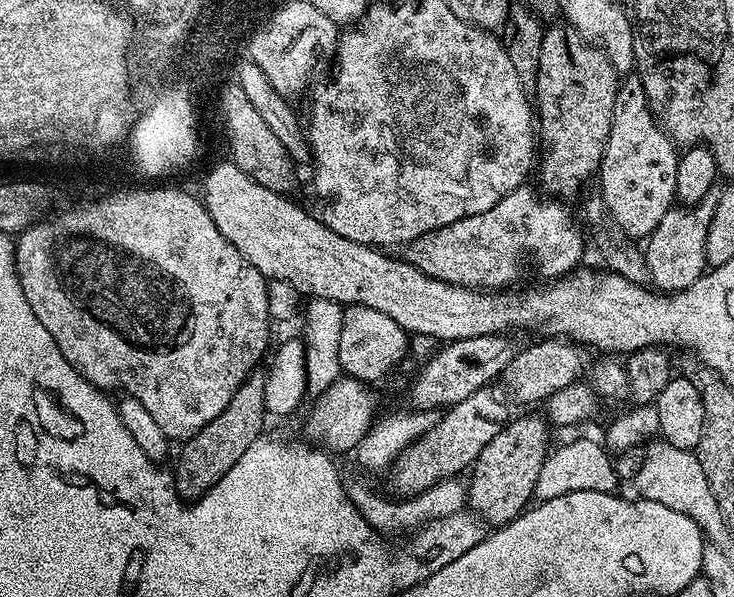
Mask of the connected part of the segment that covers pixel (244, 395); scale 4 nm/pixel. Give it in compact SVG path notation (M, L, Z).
M253 370L234 392L230 403L213 422L207 423L202 430L181 443L180 454L173 471L176 491L184 500L201 499L218 481L225 476L242 454L258 440L264 430L265 373Z

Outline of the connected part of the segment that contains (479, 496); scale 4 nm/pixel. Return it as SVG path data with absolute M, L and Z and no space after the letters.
M543 415L541 417L520 416L517 420L511 420L509 419L501 427L498 434L494 434L494 438L490 438L490 442L486 442L486 446L482 446L482 454L478 454L478 458L470 469L472 481L467 481L466 484L467 507L488 526L508 524L515 516L519 516L529 507L528 499L533 499L534 493L537 491L539 470L543 466L545 456L550 451L550 445L548 445L550 424Z

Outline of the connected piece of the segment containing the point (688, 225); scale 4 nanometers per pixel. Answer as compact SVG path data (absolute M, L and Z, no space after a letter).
M709 194L691 206L673 206L658 222L643 245L646 266L649 267L651 283L665 293L682 292L689 288L706 271L704 247L710 218L714 216L716 196Z

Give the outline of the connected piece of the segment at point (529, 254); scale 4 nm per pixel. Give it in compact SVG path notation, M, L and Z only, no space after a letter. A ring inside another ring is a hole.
M521 186L506 194L485 213L462 218L458 222L417 236L407 245L408 263L420 268L422 274L430 278L438 278L442 282L457 284L463 288L481 290L504 290L509 286L519 285L516 284L519 280L528 280L531 276L537 276L537 281L540 282L567 276L581 263L579 260L584 256L584 236L563 199L553 198L548 194L539 196L534 189L528 187Z

